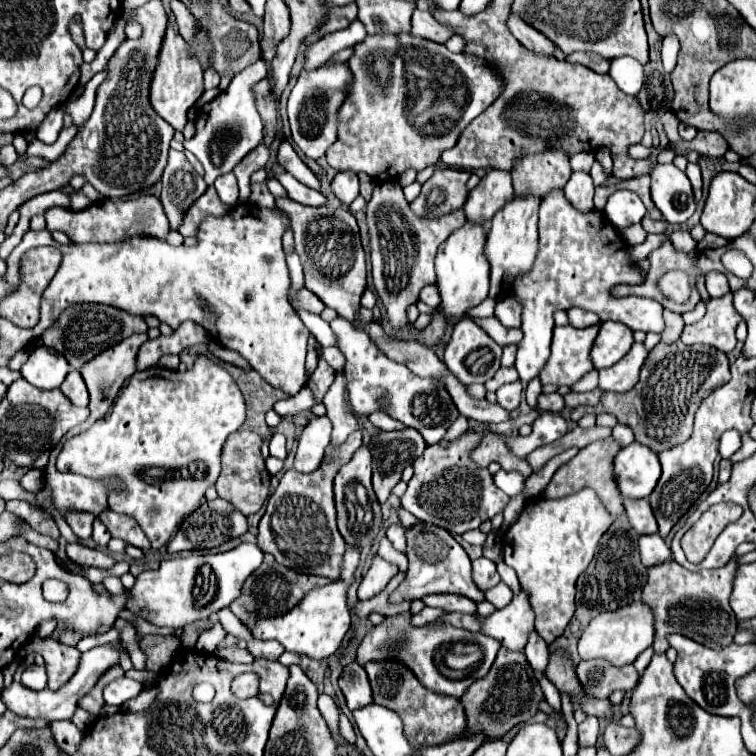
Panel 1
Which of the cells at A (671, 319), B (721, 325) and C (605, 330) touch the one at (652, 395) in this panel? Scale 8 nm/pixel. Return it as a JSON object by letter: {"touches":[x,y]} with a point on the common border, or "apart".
{"A":{"touches":[669,342]},"B":{"touches":[705,344]},"C":"apart"}

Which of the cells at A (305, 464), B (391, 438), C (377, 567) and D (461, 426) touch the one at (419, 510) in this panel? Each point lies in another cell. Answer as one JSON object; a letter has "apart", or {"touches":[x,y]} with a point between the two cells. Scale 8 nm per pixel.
{"A":"apart","B":{"touches":[420,454]},"C":"apart","D":{"touches":[456,438]}}

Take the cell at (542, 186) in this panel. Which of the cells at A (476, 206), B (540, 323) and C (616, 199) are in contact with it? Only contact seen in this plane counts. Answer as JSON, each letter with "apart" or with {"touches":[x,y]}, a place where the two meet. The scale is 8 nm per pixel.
{"A":{"touches":[511,183]},"B":{"touches":[550,192]},"C":"apart"}

